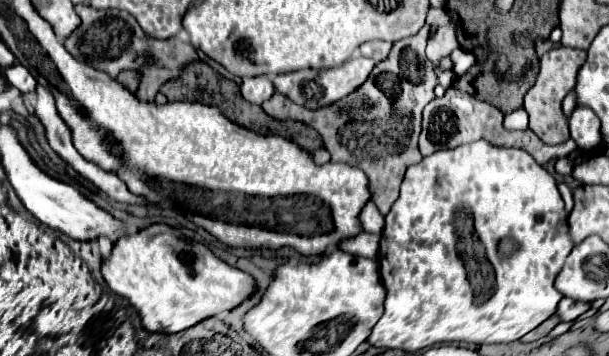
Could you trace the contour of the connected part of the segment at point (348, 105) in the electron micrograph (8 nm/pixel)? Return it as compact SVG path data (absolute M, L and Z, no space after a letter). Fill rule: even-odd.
M427 24L415 36L395 42L393 48L389 42L381 40L365 42L359 48L361 54L379 64L373 68L361 88L357 88L337 104L319 110L307 110L305 106L297 106L281 94L273 94L271 100L263 104L263 110L271 118L299 120L315 128L331 154L331 162L345 162L349 166L361 168L371 182L371 200L383 216L391 210L393 202L399 196L399 186L405 170L411 164L421 162L423 158L417 148L421 132L421 112L433 100L433 88L437 86L437 76L435 72L431 76L431 62L425 56L425 46Z

